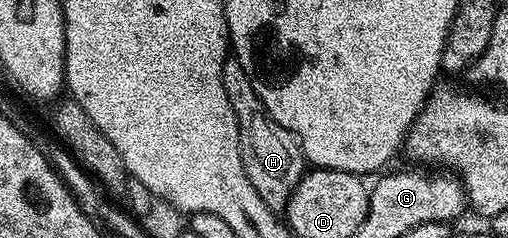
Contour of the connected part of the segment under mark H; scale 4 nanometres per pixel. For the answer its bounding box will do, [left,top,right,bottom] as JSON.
[222,57,306,213]

